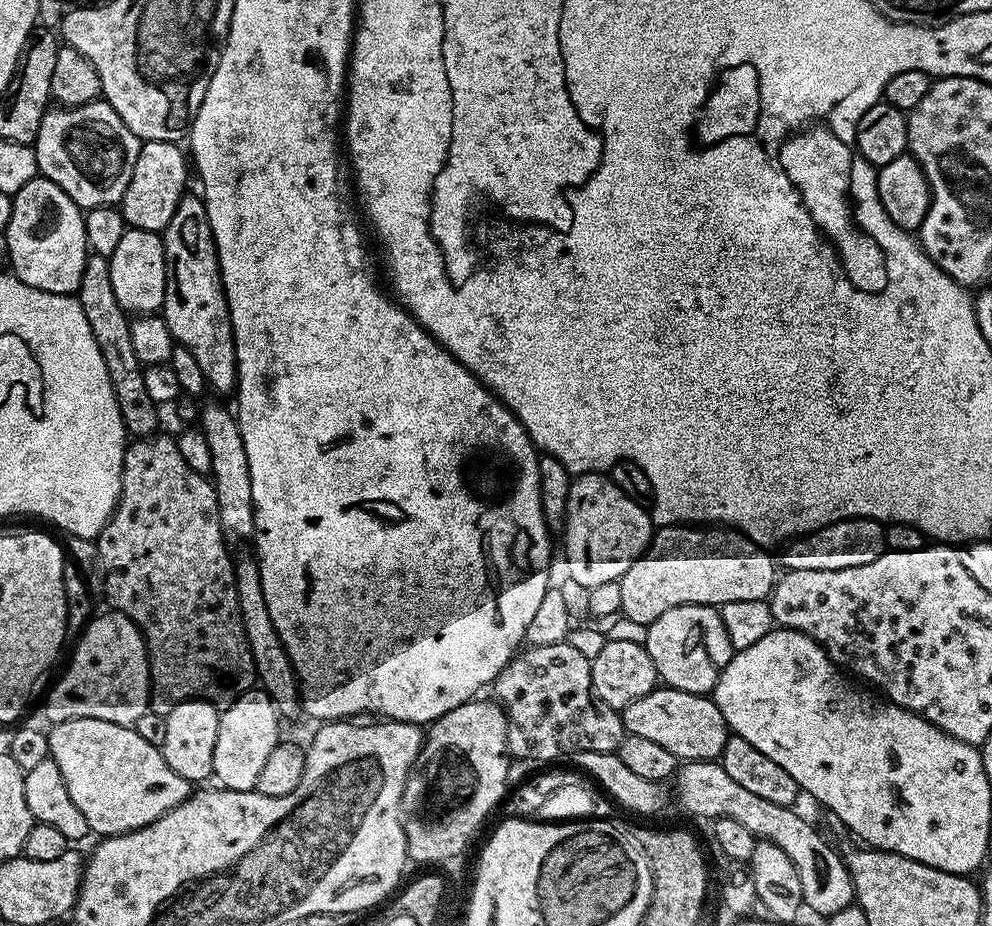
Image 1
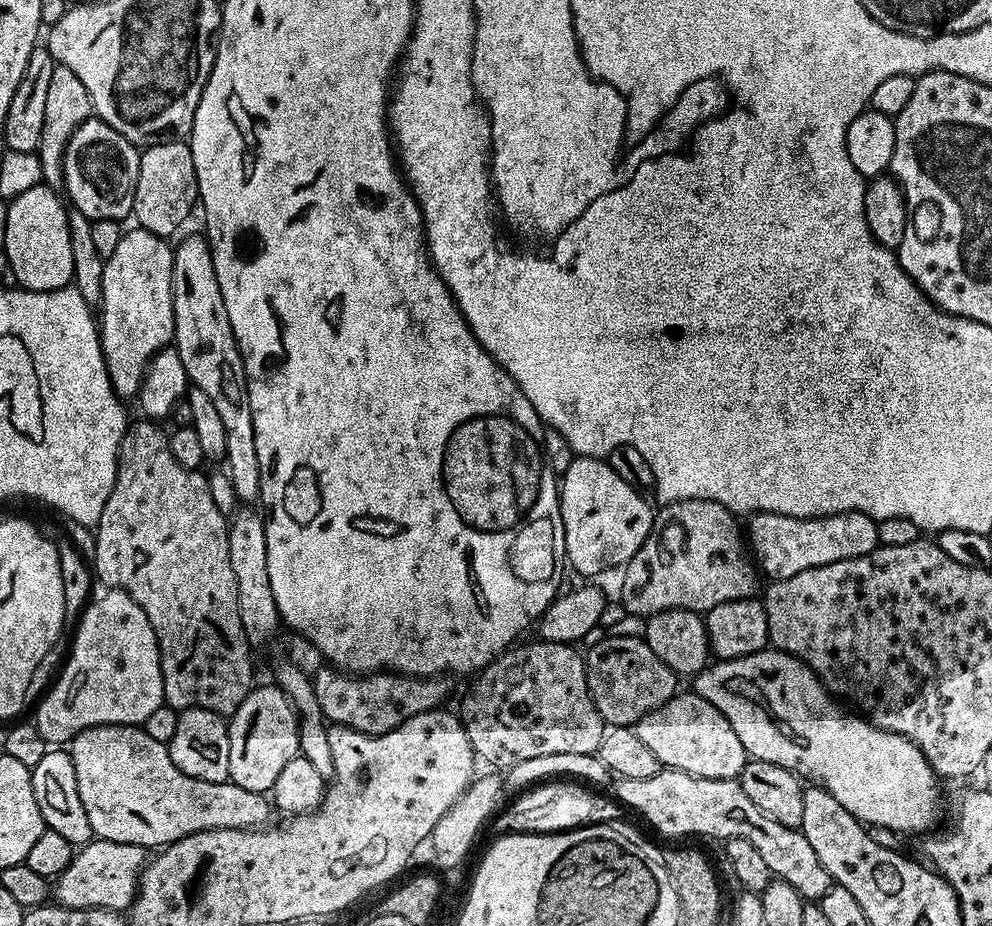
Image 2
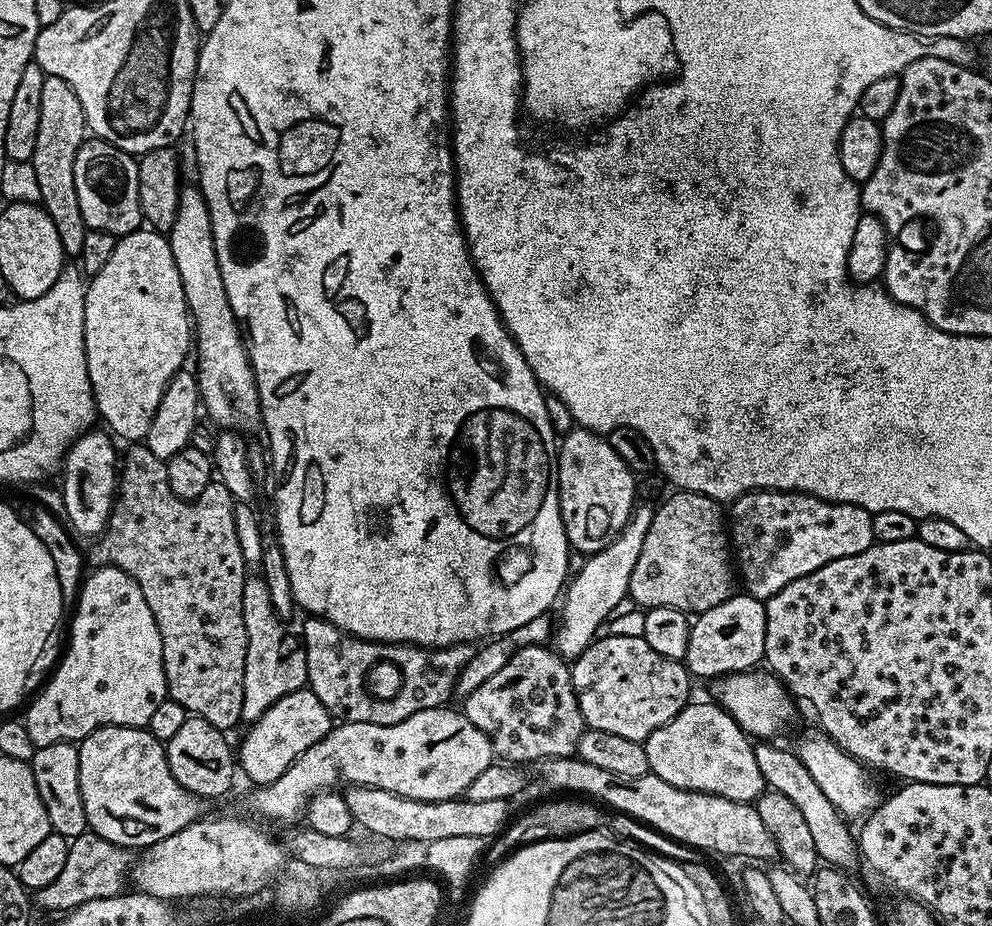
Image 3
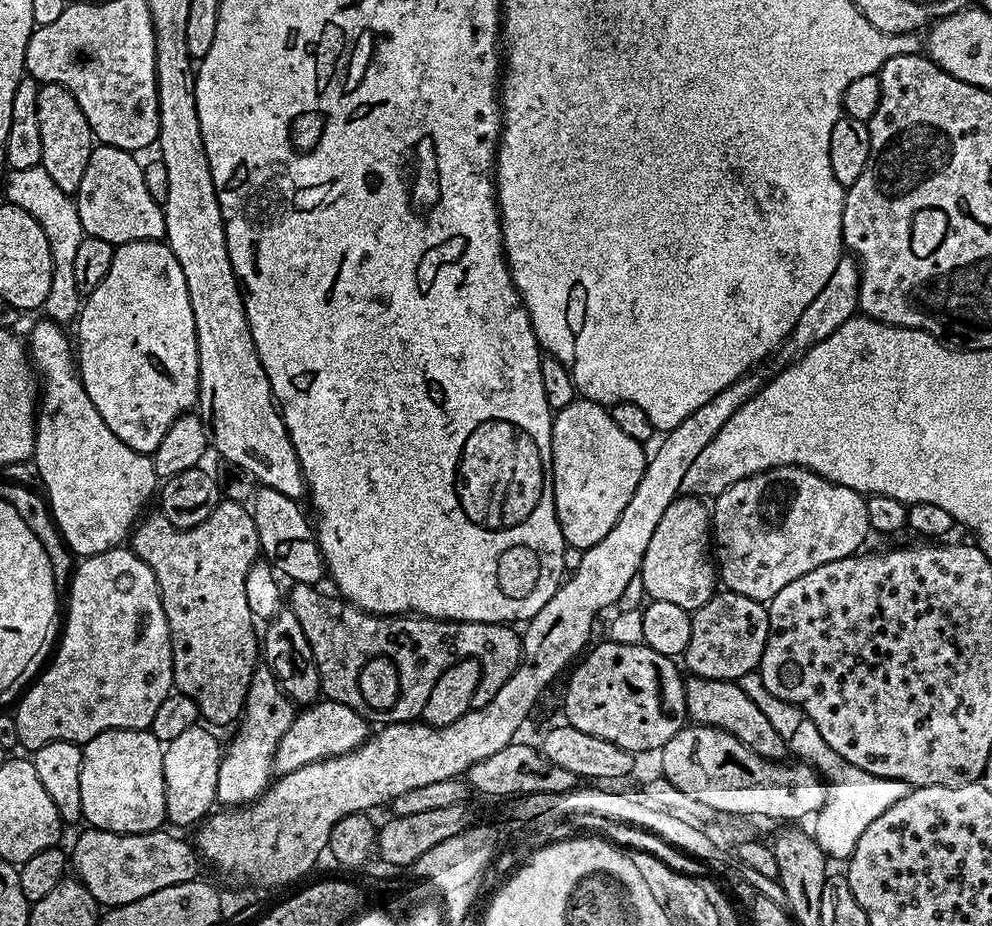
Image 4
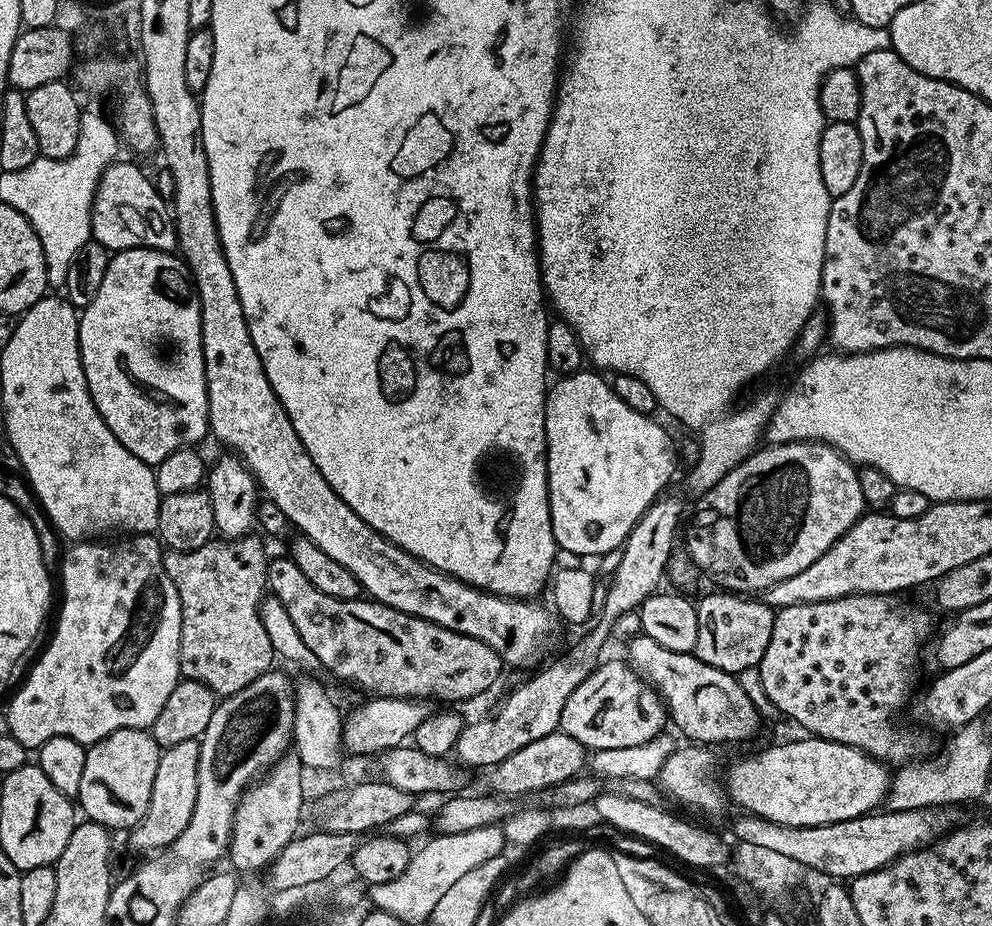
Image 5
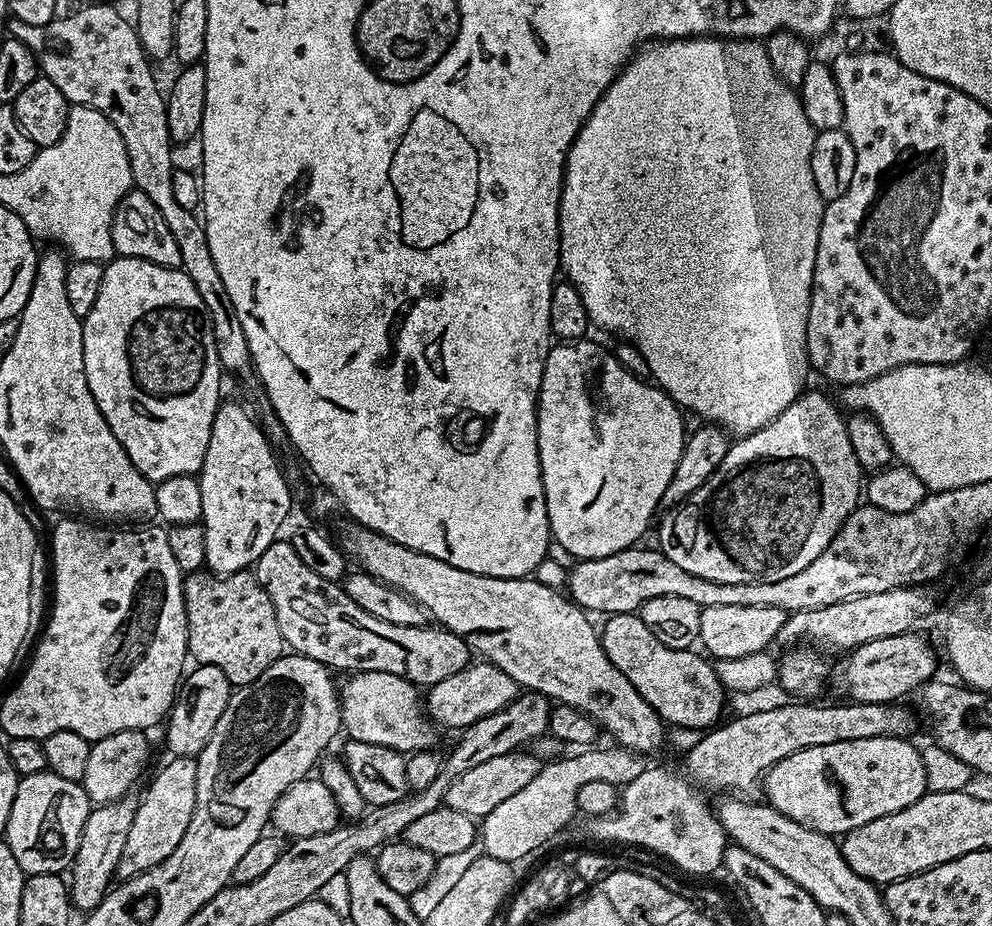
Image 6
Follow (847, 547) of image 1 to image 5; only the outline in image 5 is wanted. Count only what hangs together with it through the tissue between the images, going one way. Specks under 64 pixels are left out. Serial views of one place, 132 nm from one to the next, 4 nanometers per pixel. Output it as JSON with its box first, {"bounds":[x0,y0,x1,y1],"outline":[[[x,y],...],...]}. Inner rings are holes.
{"bounds":[686,442,866,594],"outline":[[[801,442],[799,444],[769,443],[768,448],[764,447],[757,447],[748,459],[740,463],[734,470],[730,470],[730,474],[726,474],[726,478],[722,478],[722,482],[718,482],[718,486],[714,486],[704,496],[695,501],[696,517],[693,518],[692,525],[688,528],[688,551],[686,551],[688,560],[703,575],[705,572],[706,575],[712,576],[713,582],[716,583],[713,585],[733,594],[760,594],[763,593],[764,589],[774,586],[774,582],[782,582],[786,578],[806,570],[806,566],[810,566],[810,562],[814,562],[814,558],[822,558],[822,554],[826,554],[826,550],[830,550],[833,542],[842,534],[846,534],[846,530],[850,530],[850,526],[854,521],[860,519],[866,512],[862,490],[858,486],[857,469],[852,461],[845,458],[841,452],[831,448],[828,444],[817,444],[815,442]]]}

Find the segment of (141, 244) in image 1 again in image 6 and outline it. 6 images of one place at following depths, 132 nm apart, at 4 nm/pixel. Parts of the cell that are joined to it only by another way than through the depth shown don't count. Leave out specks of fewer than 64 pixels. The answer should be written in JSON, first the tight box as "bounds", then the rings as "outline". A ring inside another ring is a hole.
{"bounds":[82,256,222,482],"outline":[[[116,256],[104,264],[104,277],[102,287],[98,289],[98,299],[94,301],[90,314],[82,318],[82,323],[84,325],[82,334],[84,369],[90,394],[94,394],[94,402],[98,402],[98,410],[102,410],[102,418],[106,418],[110,430],[114,430],[114,438],[118,438],[118,442],[126,450],[130,462],[134,462],[134,466],[141,474],[153,482],[169,480],[175,476],[196,476],[206,458],[206,446],[210,446],[214,414],[220,409],[222,403],[222,397],[220,397],[222,369],[218,358],[218,346],[214,346],[212,319],[206,310],[206,302],[202,302],[202,294],[198,294],[194,282],[190,282],[190,278],[180,268],[158,266],[154,262],[133,256]]]}

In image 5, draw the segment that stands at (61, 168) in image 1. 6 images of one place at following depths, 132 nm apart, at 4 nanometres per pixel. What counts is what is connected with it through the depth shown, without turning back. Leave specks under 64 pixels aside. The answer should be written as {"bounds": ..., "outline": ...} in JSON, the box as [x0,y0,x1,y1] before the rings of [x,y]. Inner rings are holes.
{"bounds":[92,158,177,253],"outline":[[[120,158],[109,164],[100,175],[92,203],[92,239],[113,253],[127,248],[153,248],[159,252],[172,252],[177,247],[176,226],[170,219],[169,201],[160,197],[153,177],[147,176],[138,165],[127,164],[124,158]]]}

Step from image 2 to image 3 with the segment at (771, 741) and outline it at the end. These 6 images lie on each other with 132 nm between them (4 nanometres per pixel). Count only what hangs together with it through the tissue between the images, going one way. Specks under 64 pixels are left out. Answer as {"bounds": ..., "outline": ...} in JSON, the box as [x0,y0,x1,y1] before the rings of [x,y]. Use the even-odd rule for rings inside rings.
{"bounds":[711,671,797,738],"outline":[[[760,671],[732,672],[729,676],[715,677],[711,681],[711,699],[726,709],[749,737],[776,738],[779,732],[787,730],[788,723],[795,718],[797,705],[794,703],[792,693],[784,687],[782,681],[773,676],[771,671]]]}

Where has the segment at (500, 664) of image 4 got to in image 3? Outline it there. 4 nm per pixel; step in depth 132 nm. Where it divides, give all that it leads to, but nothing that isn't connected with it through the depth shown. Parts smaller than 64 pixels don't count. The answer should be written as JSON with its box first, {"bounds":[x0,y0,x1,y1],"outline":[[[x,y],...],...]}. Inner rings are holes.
{"bounds":[302,618,586,766],"outline":[[[308,618],[305,621],[304,640],[302,636],[302,655],[306,658],[306,666],[308,667],[307,687],[311,688],[313,694],[318,698],[318,702],[322,702],[322,706],[326,706],[326,710],[332,717],[346,724],[397,724],[406,718],[410,718],[410,714],[418,714],[422,710],[430,710],[431,708],[447,705],[449,703],[448,698],[452,698],[456,691],[456,679],[462,670],[462,666],[466,666],[466,662],[470,662],[470,658],[474,658],[477,650],[475,643],[451,644],[449,648],[418,648],[414,644],[401,644],[399,646],[378,644],[370,640],[360,640],[357,636],[350,636],[347,632],[341,630],[341,628],[335,628],[328,620]],[[531,644],[528,648],[520,648],[510,657],[489,680],[482,682],[474,694],[463,697],[462,711],[478,730],[482,730],[492,740],[492,751],[501,761],[515,762],[525,766],[533,760],[539,762],[573,755],[578,746],[578,738],[586,730],[582,710],[578,708],[578,698],[572,685],[572,669],[563,656],[551,647]],[[396,668],[400,671],[400,685],[397,688]]]}

